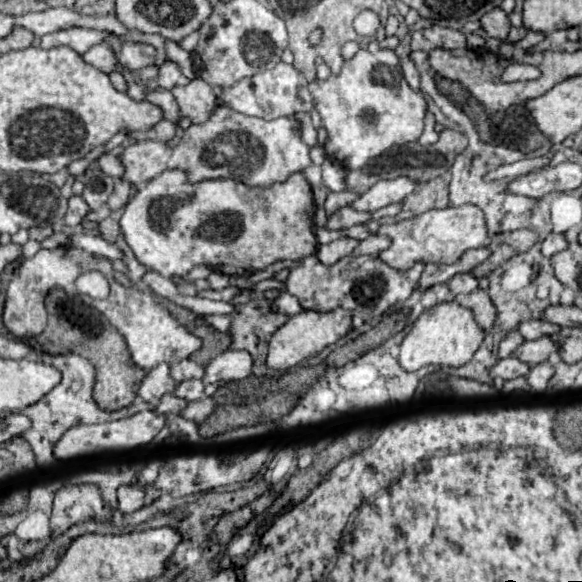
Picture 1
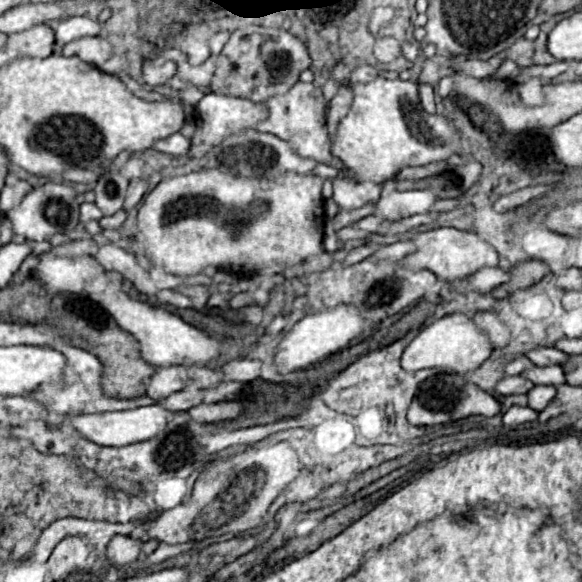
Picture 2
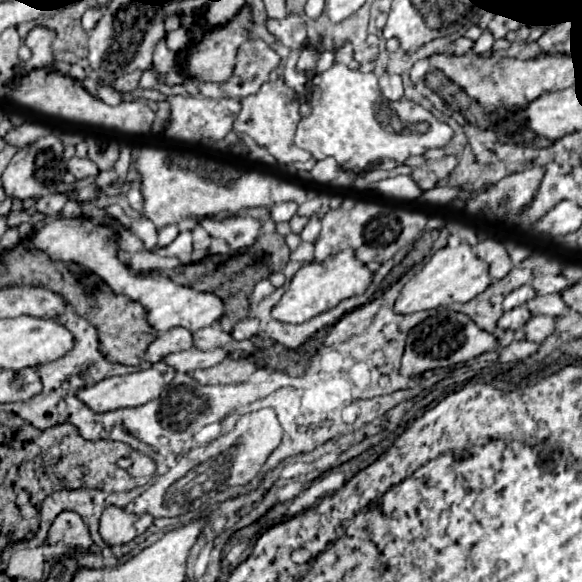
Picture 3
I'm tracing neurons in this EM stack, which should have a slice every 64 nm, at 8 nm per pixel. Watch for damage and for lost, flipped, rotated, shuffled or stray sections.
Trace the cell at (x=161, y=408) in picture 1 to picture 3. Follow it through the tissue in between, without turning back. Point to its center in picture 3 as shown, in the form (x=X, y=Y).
(x=189, y=360)

